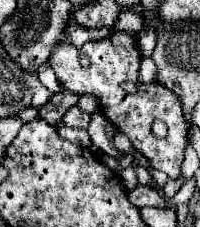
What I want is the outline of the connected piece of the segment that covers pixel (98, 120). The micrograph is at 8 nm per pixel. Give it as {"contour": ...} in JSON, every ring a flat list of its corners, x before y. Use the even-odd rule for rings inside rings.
{"contour":[[100,112,100,114,92,114,92,122,88,126,88,134,90,134,90,140,96,148,100,148,104,154,116,158,116,160,122,160,124,154,120,150,116,150,110,142,110,134,114,134,116,128,112,126,110,120,106,120,106,116]]}

